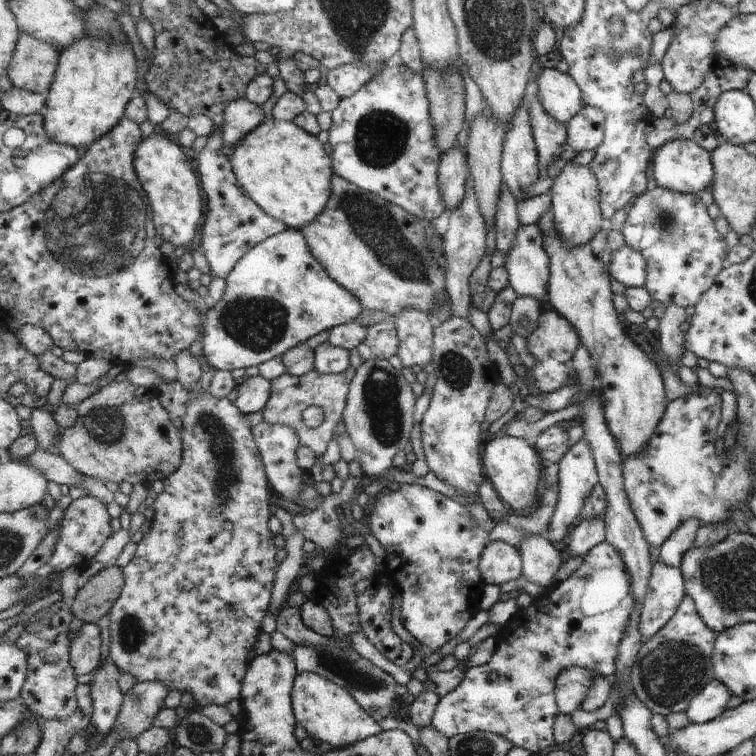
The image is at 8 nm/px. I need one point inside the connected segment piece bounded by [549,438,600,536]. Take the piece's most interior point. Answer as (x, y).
(577, 475)

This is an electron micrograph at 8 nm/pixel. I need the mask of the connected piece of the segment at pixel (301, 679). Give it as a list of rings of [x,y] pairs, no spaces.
[[[298,673],[293,688],[292,705],[299,726],[307,730],[316,743],[327,742],[333,749],[351,746],[383,732],[375,719],[349,694],[349,690],[317,673]]]

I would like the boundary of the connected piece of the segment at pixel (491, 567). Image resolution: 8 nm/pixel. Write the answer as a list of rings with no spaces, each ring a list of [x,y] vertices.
[[[493,541],[487,545],[479,561],[479,570],[486,584],[498,586],[515,582],[524,575],[518,548],[503,541]]]

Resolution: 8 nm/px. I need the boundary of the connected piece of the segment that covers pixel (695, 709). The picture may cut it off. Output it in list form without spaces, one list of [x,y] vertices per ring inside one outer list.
[[[712,680],[687,705],[684,713],[689,724],[705,724],[719,718],[730,697],[731,692],[721,682]]]

